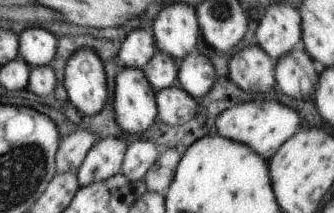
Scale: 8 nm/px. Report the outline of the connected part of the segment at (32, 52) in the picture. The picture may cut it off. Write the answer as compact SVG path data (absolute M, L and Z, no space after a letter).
M34 26L19 30L19 55L24 58L31 69L36 66L51 64L57 56L57 37L46 27Z

